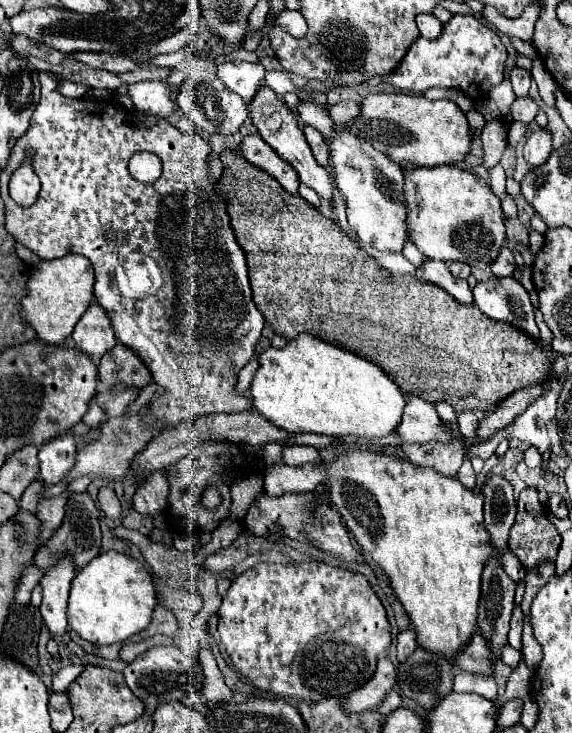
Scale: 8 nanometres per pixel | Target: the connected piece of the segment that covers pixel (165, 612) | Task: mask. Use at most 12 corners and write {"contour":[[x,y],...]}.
{"contour":[[161,604],[153,610],[153,622],[139,636],[177,636],[179,620]]}

